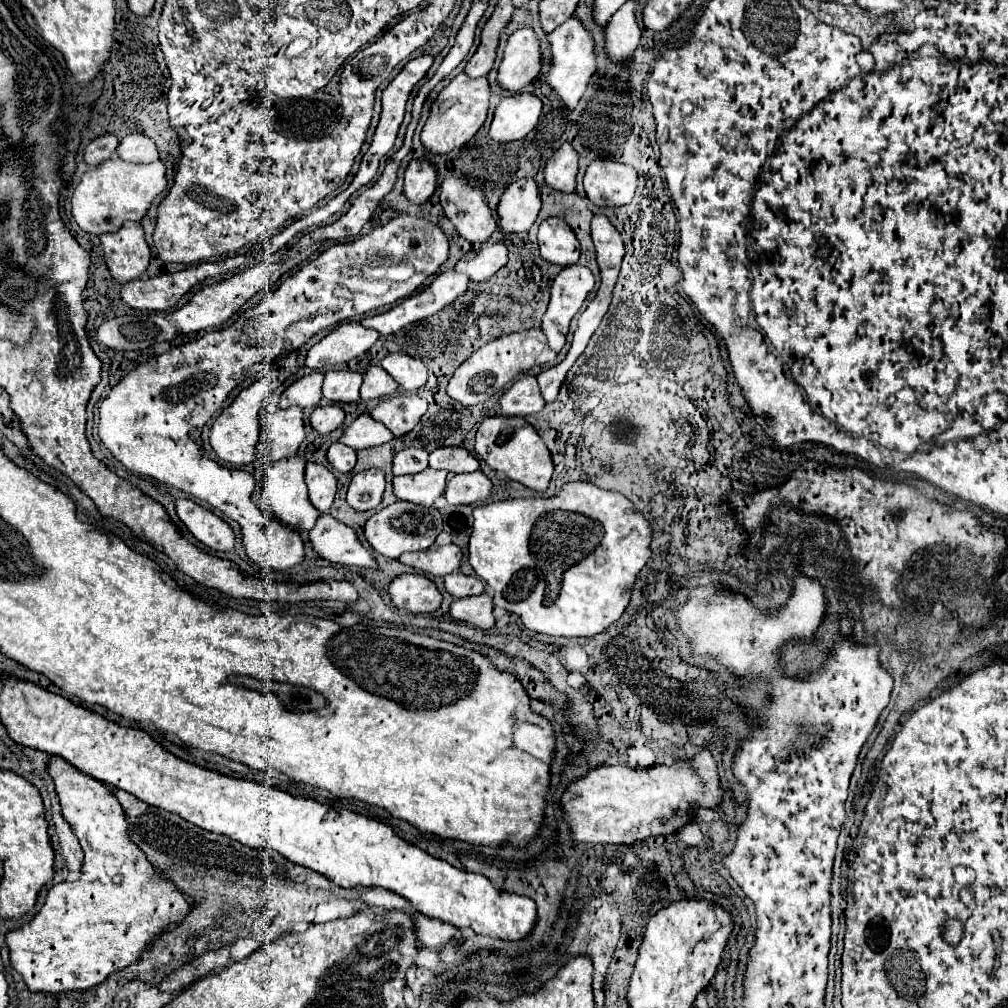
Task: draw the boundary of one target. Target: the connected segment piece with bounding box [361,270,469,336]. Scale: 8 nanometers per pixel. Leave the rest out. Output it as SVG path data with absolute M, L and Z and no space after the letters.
M447 270L447 272L441 272L433 282L431 286L427 286L423 292L415 294L415 296L409 296L405 298L401 304L397 304L395 308L391 308L389 312L385 314L377 314L377 316L369 316L369 318L363 318L361 324L367 326L367 328L373 328L377 330L381 336L389 336L401 328L405 328L407 324L411 322L417 322L417 320L423 320L427 316L433 316L437 314L439 310L443 310L447 304L451 304L457 296L461 296L465 290L467 290L467 284L469 284L469 278L465 274L459 274L455 270Z

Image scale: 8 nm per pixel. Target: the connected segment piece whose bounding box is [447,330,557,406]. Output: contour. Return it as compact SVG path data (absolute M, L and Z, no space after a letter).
M525 330L525 332L501 336L489 344L481 346L455 370L455 374L449 380L447 394L465 406L483 404L493 394L497 394L507 382L511 382L511 378L515 378L517 374L523 374L535 366L545 366L545 364L555 362L555 356L557 354L547 346L545 334L541 330Z

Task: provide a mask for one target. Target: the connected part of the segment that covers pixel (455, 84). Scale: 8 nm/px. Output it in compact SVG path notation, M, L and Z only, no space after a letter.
M457 74L431 104L429 118L421 130L421 144L431 154L449 154L455 148L463 148L483 126L489 108L489 84L487 78L467 78Z

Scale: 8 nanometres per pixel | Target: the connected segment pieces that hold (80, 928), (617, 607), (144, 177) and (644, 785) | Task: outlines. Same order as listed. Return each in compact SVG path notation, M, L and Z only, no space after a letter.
M51 756L49 774L55 780L63 816L73 826L73 832L83 846L83 876L73 882L55 884L47 892L45 904L37 916L29 924L23 924L7 934L7 946L11 952L11 964L23 976L29 990L59 994L63 990L89 990L99 986L111 974L137 962L149 942L155 940L163 928L179 924L179 920L191 912L191 902L143 856L143 850L129 838L127 816L103 782L79 772L59 756Z
M567 482L561 488L561 492L551 498L517 498L517 500L501 500L501 502L477 506L473 510L473 516L475 516L475 522L473 522L473 532L471 532L471 540L469 540L469 562L475 570L475 574L489 584L489 588L493 590L493 602L497 606L505 608L507 612L517 614L529 630L539 632L539 634L547 634L547 636L591 638L595 634L603 632L613 622L617 622L631 602L631 588L637 580L637 574L651 558L651 548L649 548L651 524L647 522L647 518L623 494L597 488L595 484L589 484L589 482Z
M109 158L101 162L93 170L87 170L77 184L71 204L73 204L73 218L79 228L87 234L105 234L105 232L119 232L121 226L129 220L139 222L155 196L159 196L167 186L167 168L161 160L151 164L131 164L119 158Z
M703 748L693 758L679 760L673 766L631 768L619 764L593 768L565 790L561 804L567 810L573 840L585 844L635 844L651 836L675 834L679 826L693 822L693 814L687 814L691 806L717 808L723 794L717 762Z

